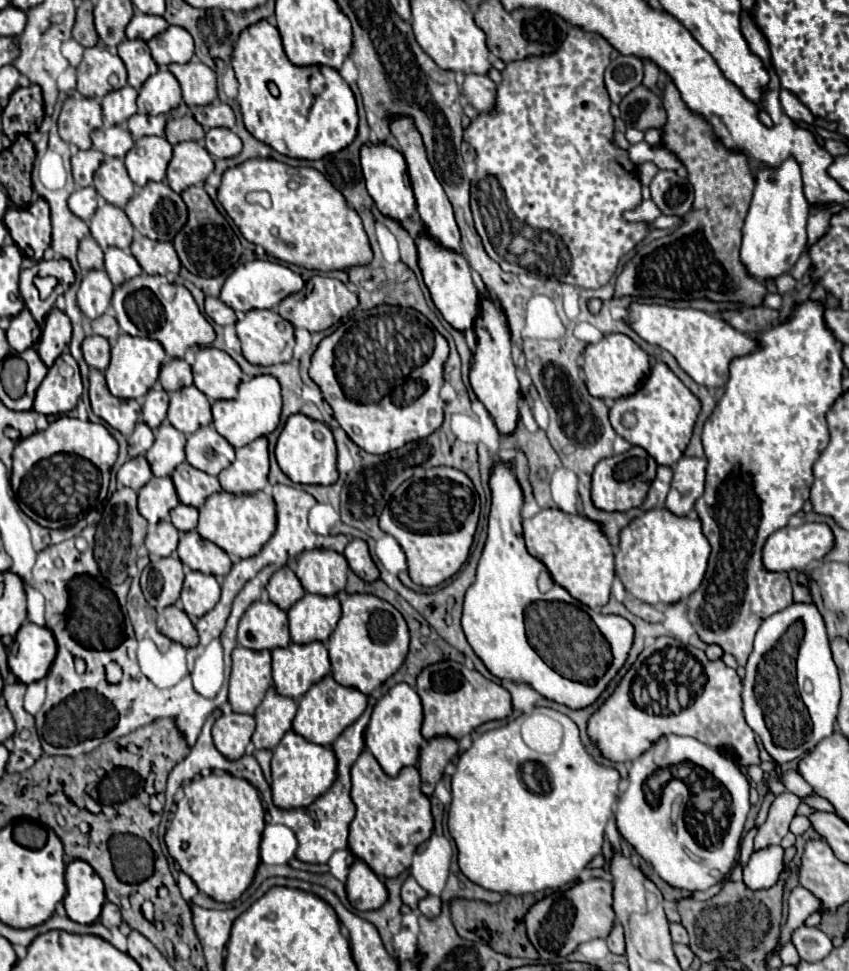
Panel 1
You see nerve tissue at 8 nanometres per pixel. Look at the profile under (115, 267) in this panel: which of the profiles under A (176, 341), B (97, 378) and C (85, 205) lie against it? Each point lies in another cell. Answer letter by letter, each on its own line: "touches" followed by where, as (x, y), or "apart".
A: touches (128, 279)
B: apart
C: apart

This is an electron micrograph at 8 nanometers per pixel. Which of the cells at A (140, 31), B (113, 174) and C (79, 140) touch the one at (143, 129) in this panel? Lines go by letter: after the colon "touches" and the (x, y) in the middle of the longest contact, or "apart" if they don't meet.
A: apart
B: apart
C: apart

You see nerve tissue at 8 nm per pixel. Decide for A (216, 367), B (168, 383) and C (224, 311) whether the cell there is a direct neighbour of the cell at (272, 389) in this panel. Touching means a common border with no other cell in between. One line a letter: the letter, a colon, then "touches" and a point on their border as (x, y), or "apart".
A: touches (230, 398)
B: apart
C: apart

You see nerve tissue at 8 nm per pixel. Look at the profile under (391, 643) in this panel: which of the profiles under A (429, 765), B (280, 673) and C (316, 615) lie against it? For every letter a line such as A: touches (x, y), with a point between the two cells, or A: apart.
A: apart
B: touches (328, 656)
C: touches (338, 620)

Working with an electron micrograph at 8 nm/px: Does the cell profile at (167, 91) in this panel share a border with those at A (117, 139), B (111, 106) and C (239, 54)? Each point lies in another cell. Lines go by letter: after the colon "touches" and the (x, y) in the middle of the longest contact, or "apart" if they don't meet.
A: apart
B: touches (136, 102)
C: apart

